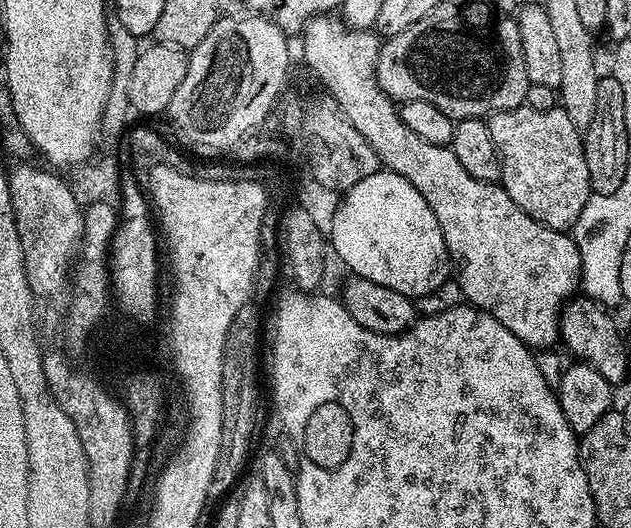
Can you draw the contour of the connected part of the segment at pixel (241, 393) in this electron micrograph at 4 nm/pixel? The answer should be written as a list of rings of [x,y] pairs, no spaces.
[[[253,304],[243,306],[226,333],[222,354],[222,436],[213,481],[209,484],[209,500],[222,499],[240,478],[251,440],[259,420],[259,338],[261,316]]]

